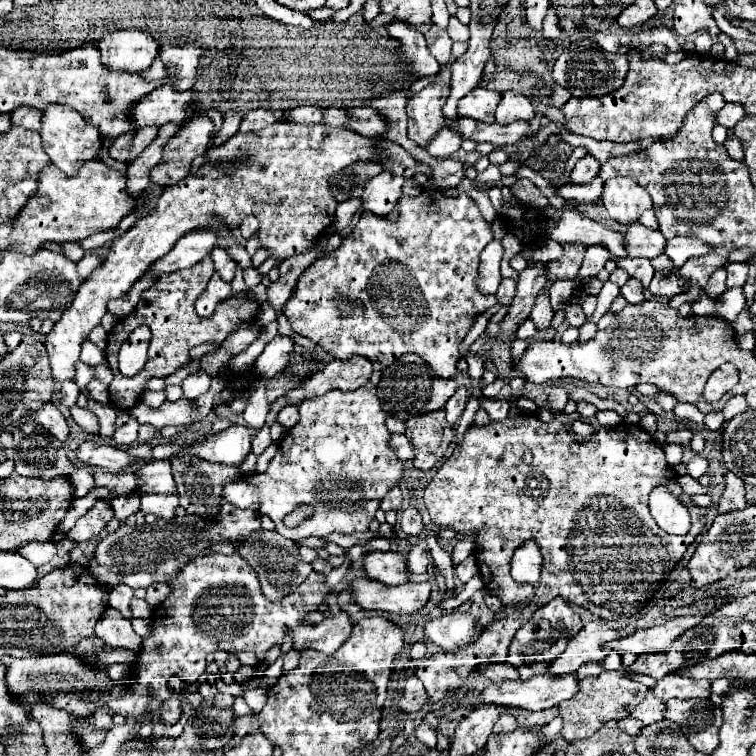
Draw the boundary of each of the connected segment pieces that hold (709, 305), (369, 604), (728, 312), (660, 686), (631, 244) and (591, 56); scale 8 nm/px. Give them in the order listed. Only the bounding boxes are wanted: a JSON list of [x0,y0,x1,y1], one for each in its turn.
[[692,293,714,315],[352,579,432,615],[716,287,742,323],[652,673,710,701],[624,221,666,259],[552,49,628,97]]

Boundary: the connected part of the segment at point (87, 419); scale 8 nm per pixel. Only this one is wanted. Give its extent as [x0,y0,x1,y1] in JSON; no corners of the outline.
[70,409,100,435]

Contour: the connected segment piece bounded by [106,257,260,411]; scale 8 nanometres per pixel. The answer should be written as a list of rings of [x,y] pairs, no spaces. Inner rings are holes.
[[[204,257],[202,261],[198,261],[196,267],[158,277],[156,283],[148,291],[142,293],[134,313],[130,313],[128,317],[124,317],[122,321],[118,321],[114,325],[114,331],[108,335],[106,361],[114,373],[114,381],[110,385],[110,401],[116,409],[124,409],[124,411],[132,409],[134,403],[140,399],[140,393],[142,393],[148,377],[168,377],[168,375],[176,373],[180,367],[188,365],[192,361],[192,357],[190,357],[192,347],[208,343],[208,341],[210,343],[224,341],[234,329],[238,329],[238,325],[252,325],[256,321],[256,317],[260,313],[260,305],[258,305],[258,301],[254,301],[254,297],[250,297],[250,293],[240,293],[238,297],[224,299],[222,303],[218,303],[216,313],[208,319],[202,319],[196,315],[194,303],[202,295],[202,291],[206,289],[206,283],[214,271],[212,259]],[[138,325],[148,325],[152,331],[152,341],[150,341],[150,349],[148,349],[148,363],[138,375],[124,377],[118,371],[118,351],[120,351],[120,345],[126,341],[126,337]]]

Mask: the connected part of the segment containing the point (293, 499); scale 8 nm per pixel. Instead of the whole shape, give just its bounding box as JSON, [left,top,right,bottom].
[224,383,404,541]

